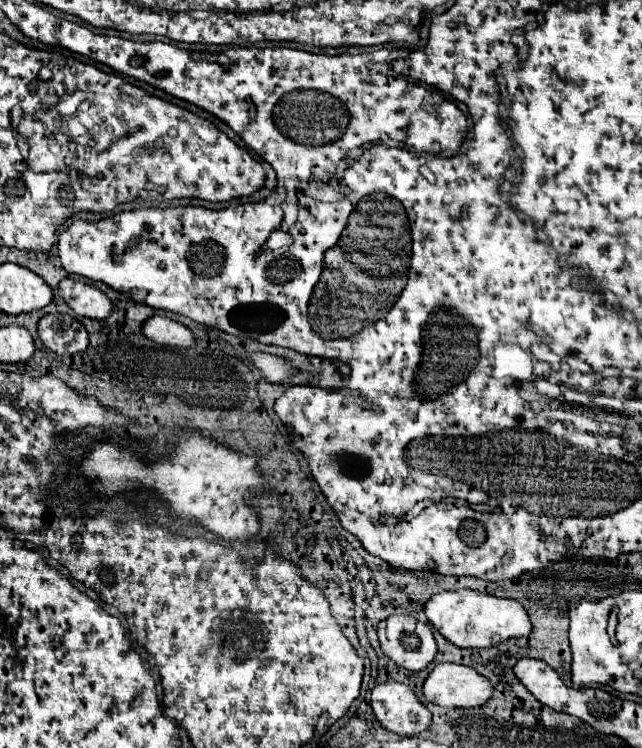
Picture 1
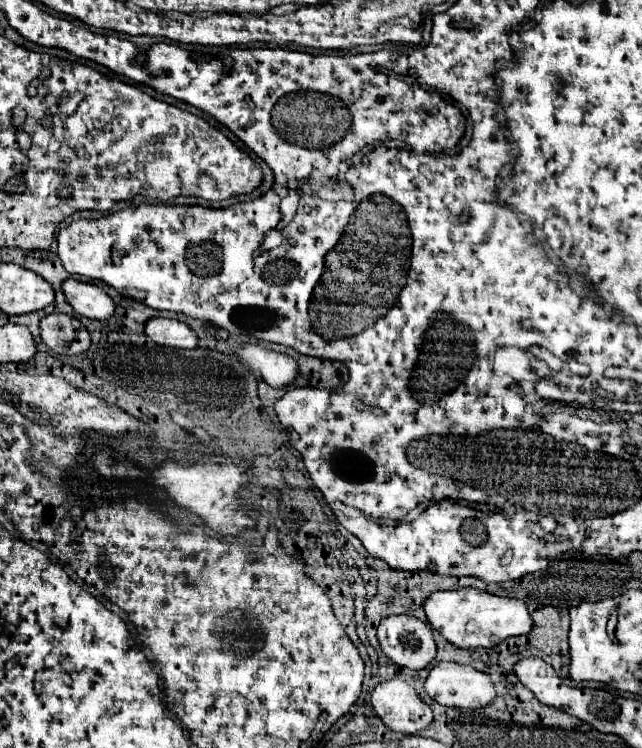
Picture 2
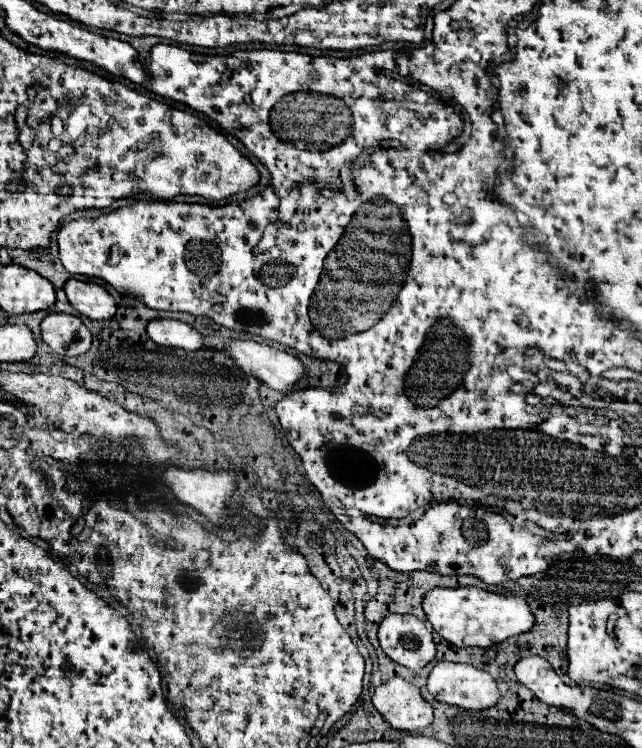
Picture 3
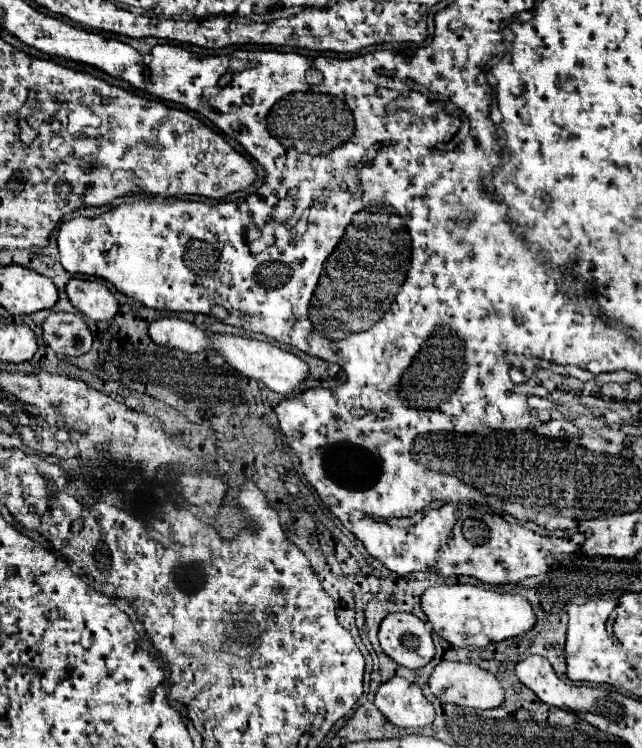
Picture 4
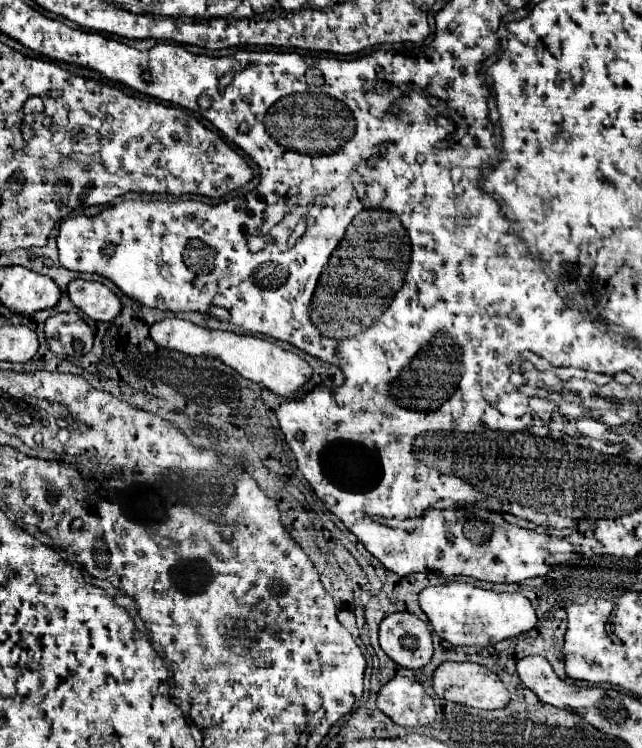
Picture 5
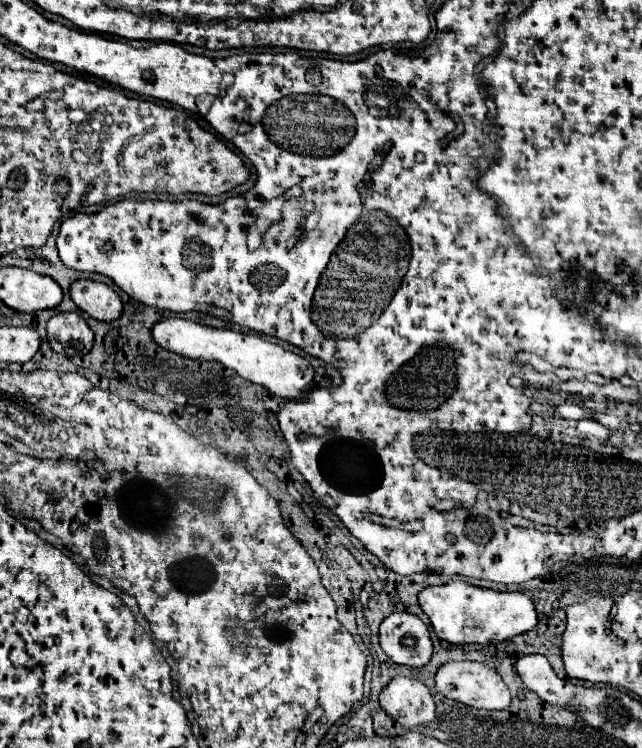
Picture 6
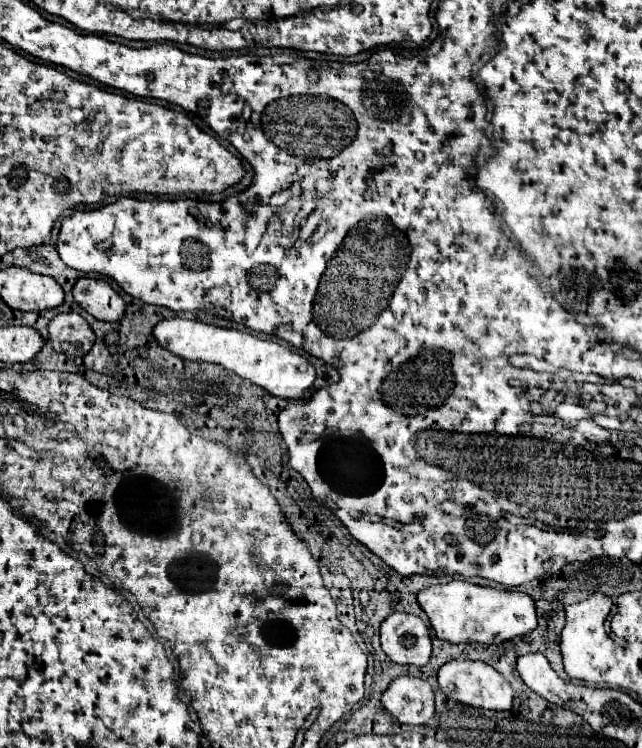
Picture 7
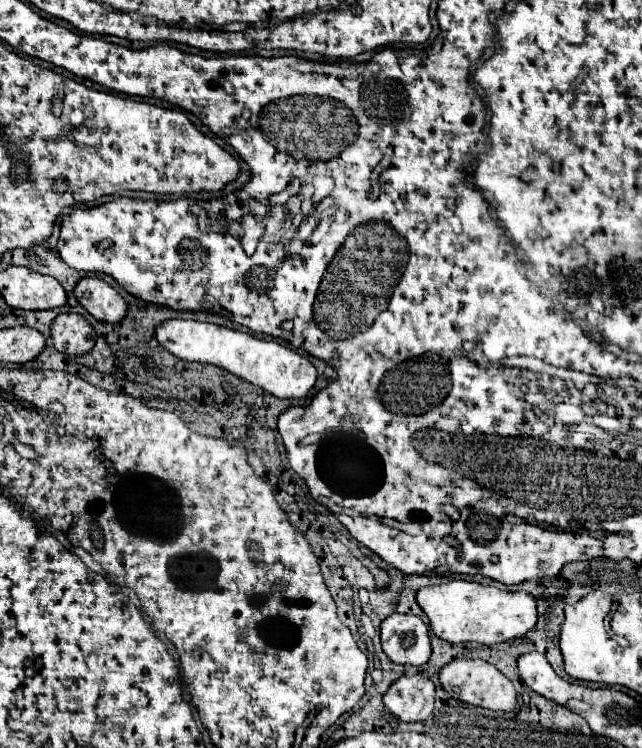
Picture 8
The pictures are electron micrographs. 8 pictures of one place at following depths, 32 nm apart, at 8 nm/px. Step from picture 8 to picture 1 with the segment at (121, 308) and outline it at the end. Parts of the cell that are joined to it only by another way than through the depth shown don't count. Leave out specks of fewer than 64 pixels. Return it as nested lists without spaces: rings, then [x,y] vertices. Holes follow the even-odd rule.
[[[64,278],[60,282],[60,296],[78,316],[104,320],[112,312],[112,302],[104,292],[100,292],[90,284],[76,282],[72,278]]]

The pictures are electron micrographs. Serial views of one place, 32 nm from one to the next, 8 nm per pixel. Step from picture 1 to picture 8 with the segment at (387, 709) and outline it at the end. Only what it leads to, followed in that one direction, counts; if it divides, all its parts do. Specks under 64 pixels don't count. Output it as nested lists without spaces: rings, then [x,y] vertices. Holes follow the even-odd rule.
[[[400,676],[384,694],[384,706],[402,722],[426,722],[434,710],[434,684],[422,676]]]

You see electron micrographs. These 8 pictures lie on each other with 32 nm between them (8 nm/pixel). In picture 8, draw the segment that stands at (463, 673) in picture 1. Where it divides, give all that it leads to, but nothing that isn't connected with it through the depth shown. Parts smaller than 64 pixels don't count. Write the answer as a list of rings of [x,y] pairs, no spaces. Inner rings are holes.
[[[452,660],[440,670],[440,684],[452,698],[466,704],[498,712],[512,712],[516,706],[516,690],[512,682],[484,660]]]

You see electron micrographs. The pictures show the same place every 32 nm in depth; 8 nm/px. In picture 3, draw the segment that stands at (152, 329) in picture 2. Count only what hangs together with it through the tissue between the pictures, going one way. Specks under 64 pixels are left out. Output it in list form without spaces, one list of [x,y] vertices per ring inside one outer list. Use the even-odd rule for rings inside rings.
[[[172,318],[150,320],[146,332],[156,344],[168,348],[182,348],[182,350],[198,350],[202,348],[202,340],[204,340],[192,326]]]

